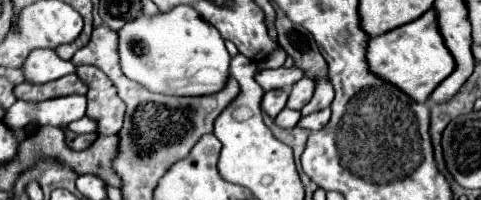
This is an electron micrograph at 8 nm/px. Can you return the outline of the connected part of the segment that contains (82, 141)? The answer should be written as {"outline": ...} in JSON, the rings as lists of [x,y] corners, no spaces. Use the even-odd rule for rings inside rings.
{"outline":[[[62,126],[62,130],[64,130],[64,136],[66,136],[66,144],[68,144],[68,148],[72,148],[72,150],[86,150],[86,148],[90,148],[94,142],[96,142],[96,134],[74,134],[74,132],[70,132],[66,126]]]}

